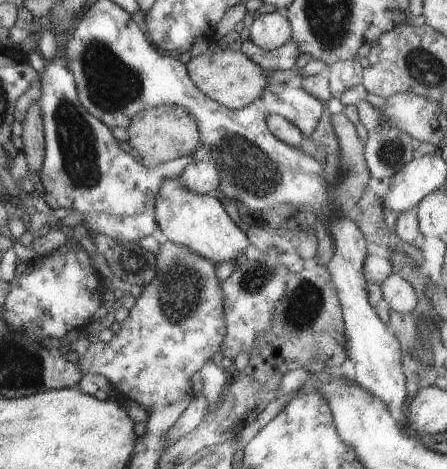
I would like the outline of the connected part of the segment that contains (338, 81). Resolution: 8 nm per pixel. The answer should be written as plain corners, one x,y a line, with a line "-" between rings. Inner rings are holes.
358,58
335,62
327,68
326,73
330,79
333,97
340,98
347,90
362,84
364,70

